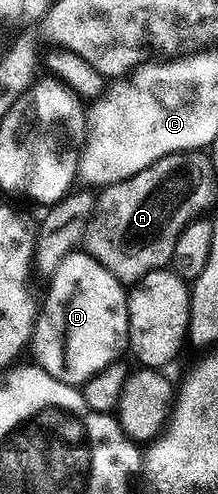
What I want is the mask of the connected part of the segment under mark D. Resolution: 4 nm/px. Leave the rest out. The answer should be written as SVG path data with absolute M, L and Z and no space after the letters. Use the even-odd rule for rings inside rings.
M74 250L66 258L62 258L62 262L53 272L50 273L50 288L48 290L48 298L43 299L40 315L37 317L37 326L33 329L32 351L36 354L35 363L42 370L46 370L46 374L50 374L54 378L58 378L58 382L66 382L73 386L83 386L91 376L98 374L98 370L102 370L106 366L110 366L116 360L121 359L128 348L128 292L125 285L120 283L118 278L114 278L114 274L110 274L110 270L106 270L106 266L102 266L93 256L88 255L87 251Z

